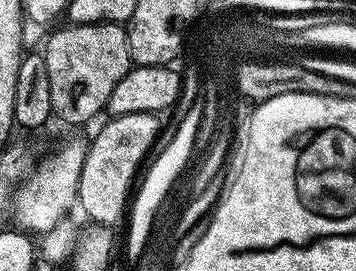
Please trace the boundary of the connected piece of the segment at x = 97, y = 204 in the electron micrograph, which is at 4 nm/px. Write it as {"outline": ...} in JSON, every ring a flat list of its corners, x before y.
{"outline":[[152,112,123,114,106,119,107,122,98,130,97,137,87,144,81,177,77,183,76,199,79,204,81,200,81,208,90,221,116,220,117,213,121,211,121,202,130,199,131,189,147,157,154,151,153,143,161,132,161,124,157,120,160,119]]}

